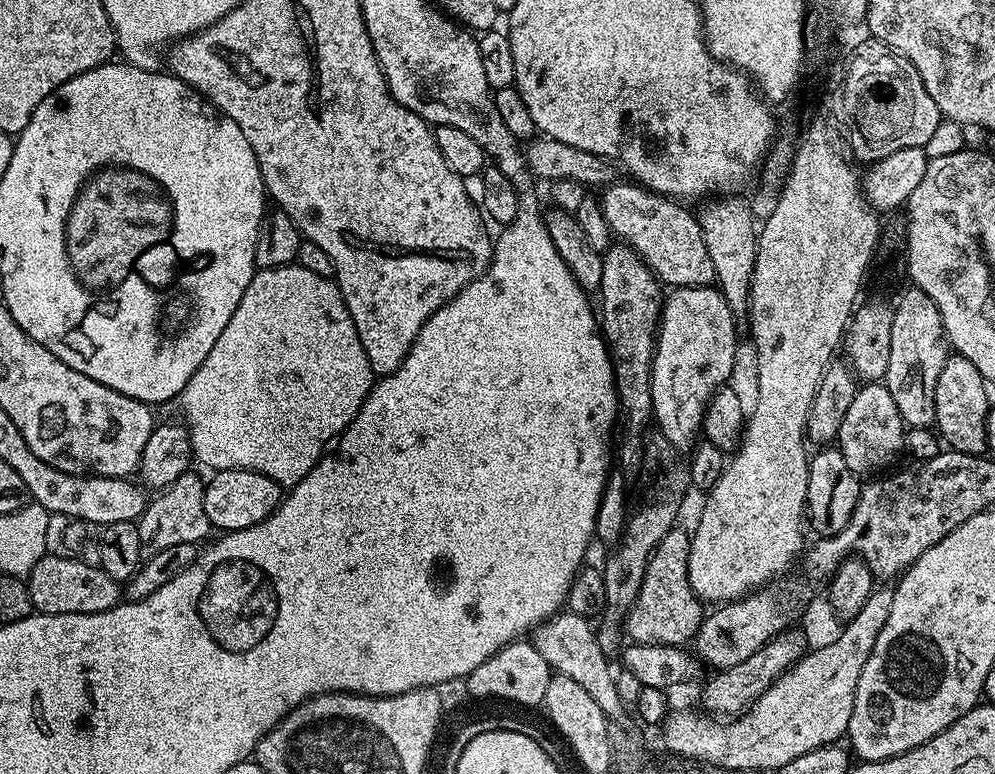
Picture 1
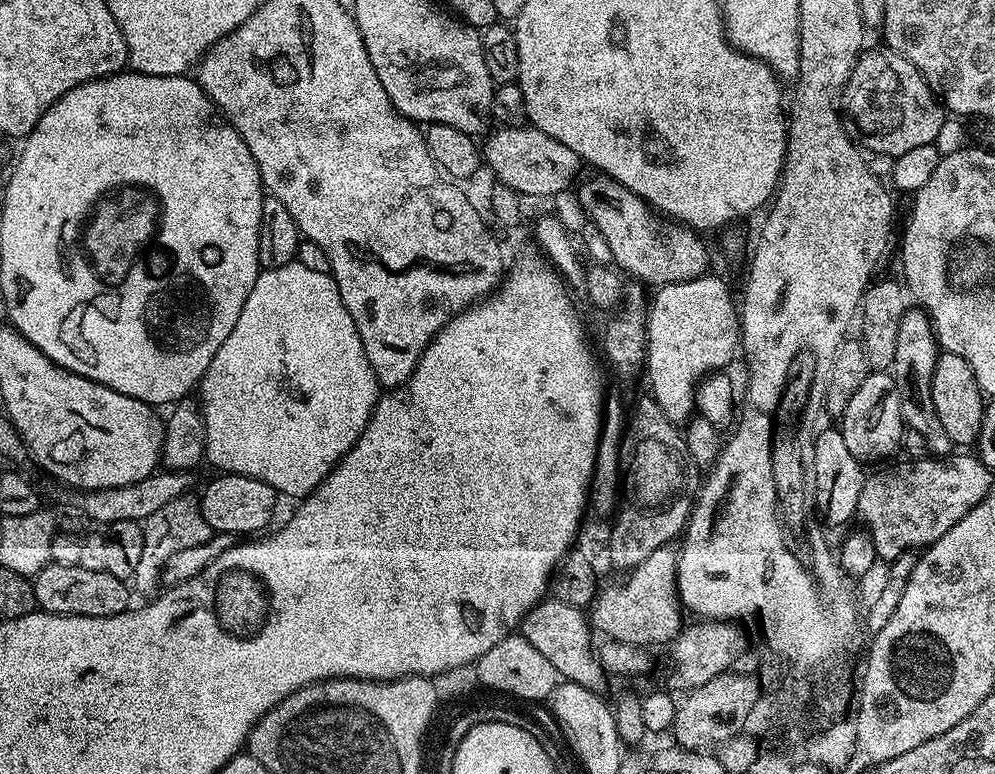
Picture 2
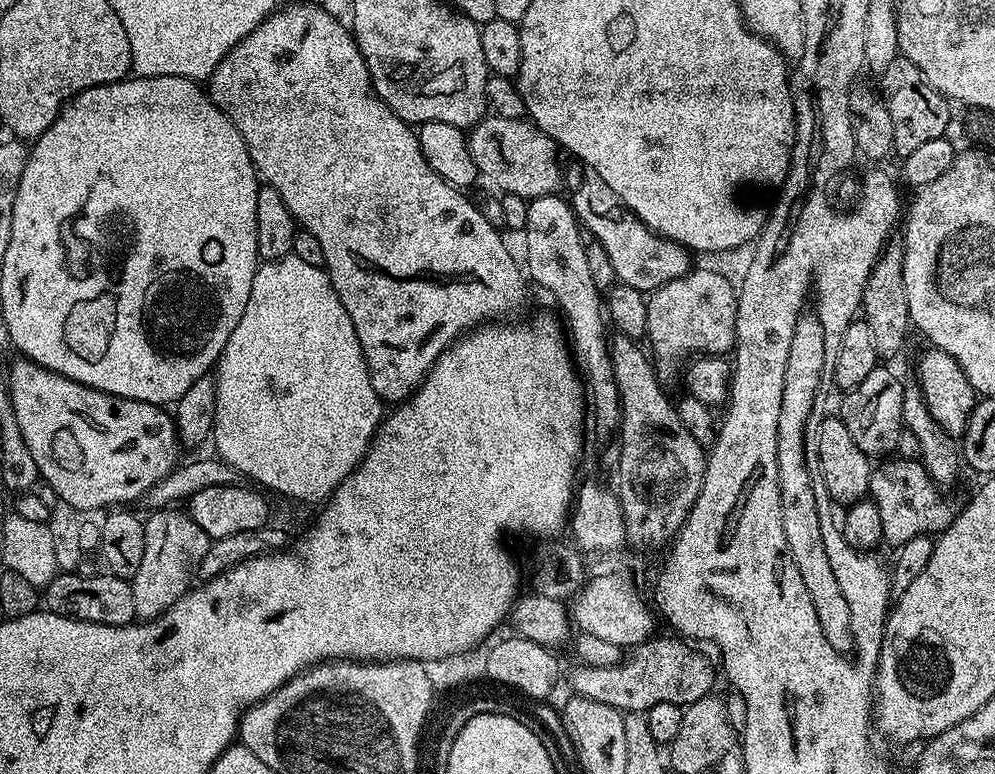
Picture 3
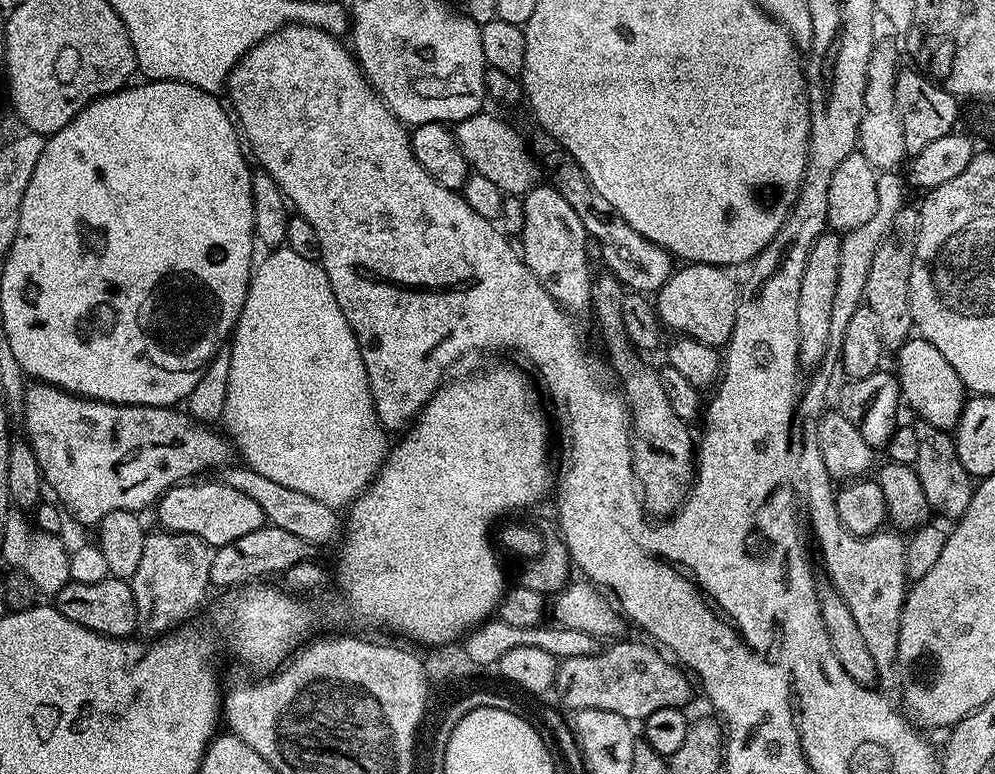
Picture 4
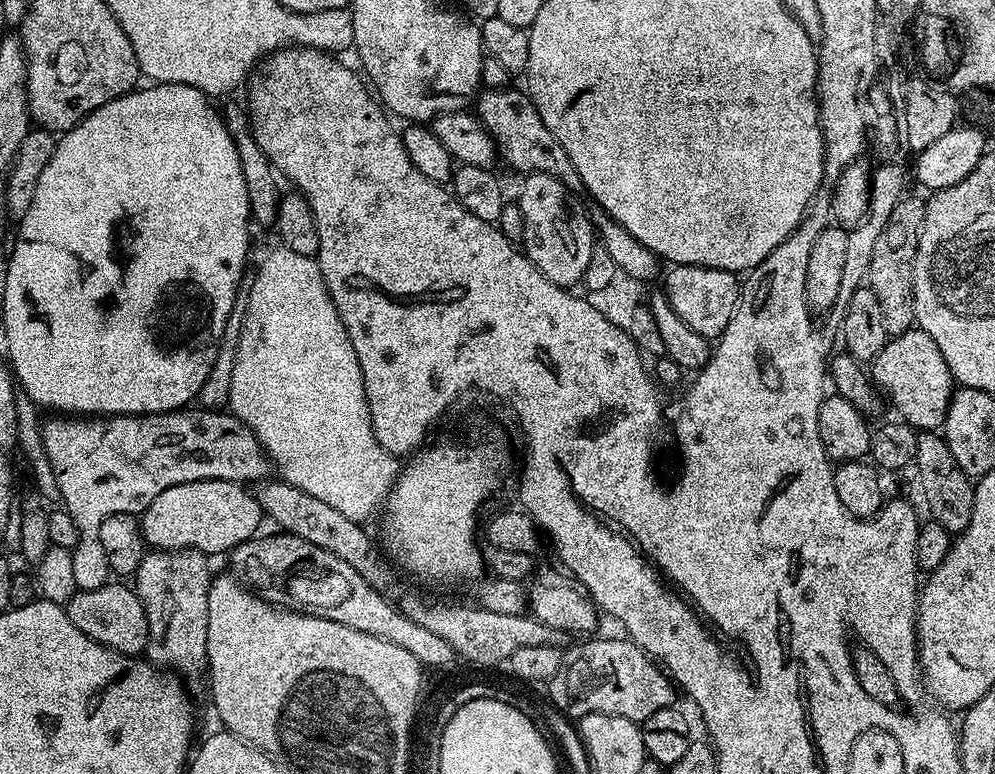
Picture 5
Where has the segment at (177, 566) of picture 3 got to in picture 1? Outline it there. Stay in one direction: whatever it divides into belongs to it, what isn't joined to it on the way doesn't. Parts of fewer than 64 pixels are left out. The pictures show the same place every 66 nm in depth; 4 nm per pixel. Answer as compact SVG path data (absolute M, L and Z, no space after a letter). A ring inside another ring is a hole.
M189 470L184 472L173 484L157 491L149 499L148 509L140 515L138 521L145 553L161 552L170 546L182 546L182 542L199 545L200 540L209 539L208 532L213 531L213 526L206 518L204 509L205 483L205 477L200 477L196 470Z

